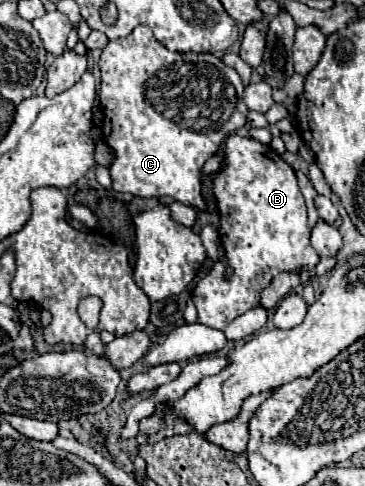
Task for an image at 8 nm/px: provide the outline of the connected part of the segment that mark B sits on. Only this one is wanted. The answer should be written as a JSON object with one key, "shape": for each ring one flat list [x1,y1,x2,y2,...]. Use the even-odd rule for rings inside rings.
{"shape":[[230,135,226,141,224,167,214,177,214,195,218,199,220,211,220,241,226,249,228,261,214,263,212,271,192,291,192,301,198,311,198,323,214,329,226,329,230,321,260,305,260,291,270,285,274,275,282,271,294,271,300,267,312,271,320,257,310,245,306,203,300,193,294,169,286,161,282,161,282,157,272,147,262,145,250,137]]}

